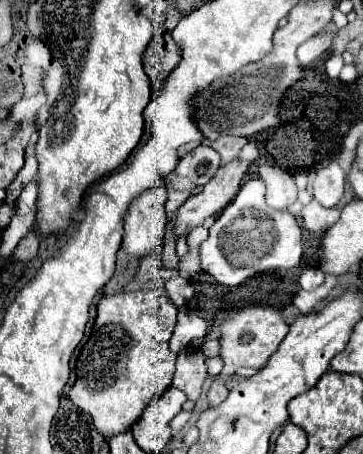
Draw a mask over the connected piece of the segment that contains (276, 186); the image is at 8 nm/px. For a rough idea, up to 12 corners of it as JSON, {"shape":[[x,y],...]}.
{"shape":[[261,164],[267,204],[285,210],[297,200],[291,172]]}

